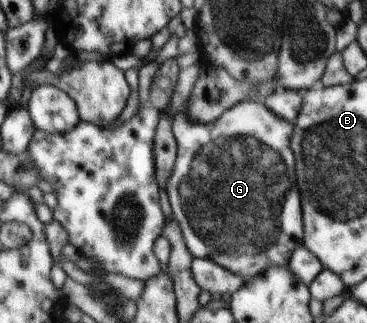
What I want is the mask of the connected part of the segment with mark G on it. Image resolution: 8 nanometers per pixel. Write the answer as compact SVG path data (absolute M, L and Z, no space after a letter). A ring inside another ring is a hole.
M261 100L240 102L208 124L190 122L186 116L186 106L178 112L172 124L177 142L176 161L165 191L176 222L180 224L186 247L193 257L210 258L228 272L242 276L245 281L270 266L288 265L292 252L303 245L304 239L300 192L296 186L294 154L290 150L292 130L294 123L278 118ZM264 144L272 148L270 152L266 150L268 158L272 156L286 162L274 162L274 166L248 166L260 158Z

